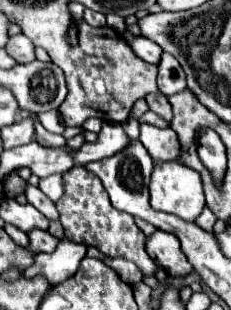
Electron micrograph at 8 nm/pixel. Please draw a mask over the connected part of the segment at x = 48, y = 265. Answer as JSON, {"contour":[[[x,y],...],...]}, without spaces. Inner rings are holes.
{"contour":[[[63,238],[59,240],[59,246],[51,254],[37,254],[33,266],[29,266],[23,272],[23,276],[25,278],[45,276],[53,286],[57,286],[75,274],[85,254],[87,254],[87,244],[79,244]]]}

